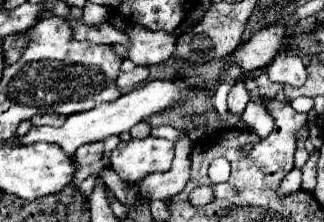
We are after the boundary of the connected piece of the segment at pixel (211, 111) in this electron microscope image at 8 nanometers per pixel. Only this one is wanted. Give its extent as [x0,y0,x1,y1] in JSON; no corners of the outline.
[19,79,221,155]

